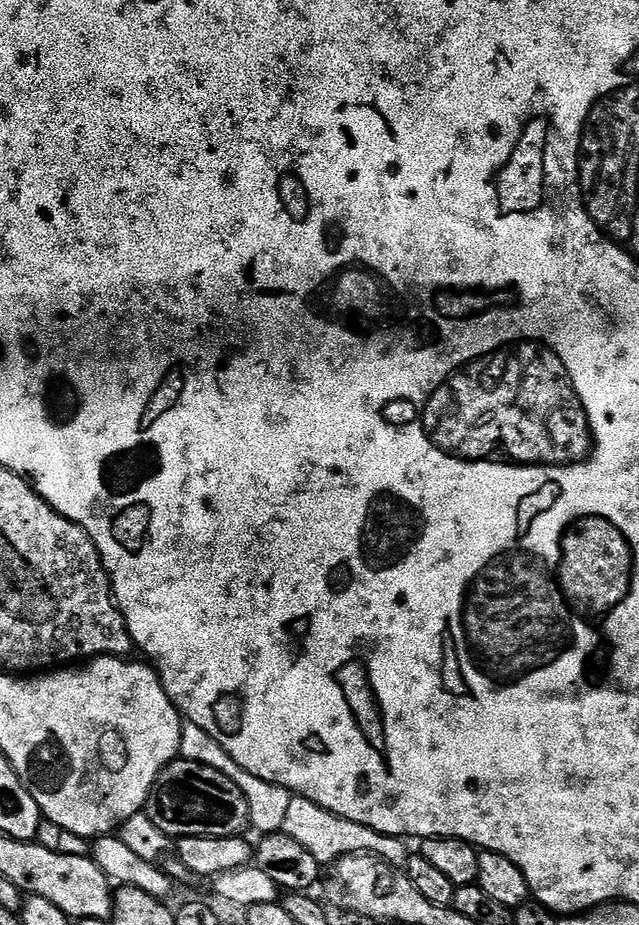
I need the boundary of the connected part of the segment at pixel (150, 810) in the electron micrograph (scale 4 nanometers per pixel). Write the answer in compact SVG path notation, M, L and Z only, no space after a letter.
M183 758L173 760L158 774L148 795L146 811L150 822L173 838L204 836L213 840L243 837L244 831L250 828L250 810L242 790L238 790L226 774L218 774L218 770L210 770L210 766Z

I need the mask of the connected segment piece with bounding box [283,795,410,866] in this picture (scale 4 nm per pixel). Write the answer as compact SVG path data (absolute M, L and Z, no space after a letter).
M293 795L286 813L284 831L294 842L300 843L305 850L310 850L314 858L318 858L321 866L331 866L343 856L371 854L380 857L388 864L407 865L410 849L399 836L387 836L378 830L370 830L370 826L362 826L358 822L350 822L314 802L305 796Z

